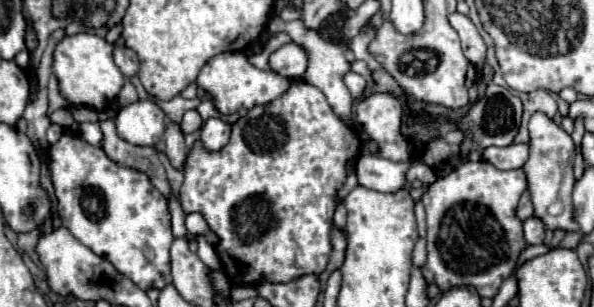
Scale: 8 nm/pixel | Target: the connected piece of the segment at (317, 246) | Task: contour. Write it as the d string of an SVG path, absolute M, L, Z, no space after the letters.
M295 83L291 85L291 89L281 95L279 99L267 103L267 105L257 105L253 107L247 115L243 115L237 123L233 123L233 131L231 131L231 139L225 147L221 147L219 151L205 151L205 145L197 139L185 159L185 181L183 187L179 191L179 203L185 211L185 215L189 213L201 213L209 225L209 231L217 237L215 243L215 251L221 259L223 271L229 279L229 283L233 287L237 285L251 285L257 287L261 281L269 281L269 283L289 283L293 279L299 279L303 275L309 273L321 273L327 267L329 261L329 253L331 253L331 227L333 227L333 211L335 211L335 197L337 197L337 189L343 185L347 171L345 171L345 163L349 159L355 159L359 155L359 147L361 147L361 139L357 135L355 129L349 129L343 121L339 121L335 117L335 113L331 111L325 95L307 83Z

